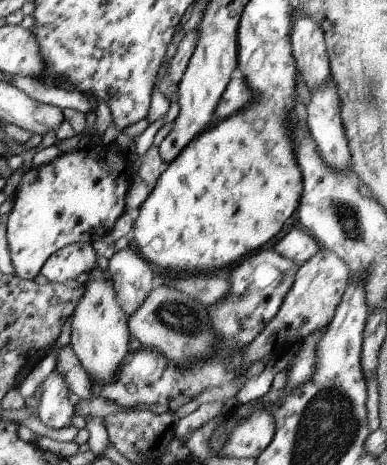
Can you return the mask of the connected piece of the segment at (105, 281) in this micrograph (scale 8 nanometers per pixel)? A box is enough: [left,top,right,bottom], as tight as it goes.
[70,266,130,387]

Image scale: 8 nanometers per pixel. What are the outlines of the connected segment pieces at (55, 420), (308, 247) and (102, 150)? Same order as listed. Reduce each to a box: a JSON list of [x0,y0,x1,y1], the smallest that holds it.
[[36,369,76,428],[274,230,321,264],[6,142,132,281]]

